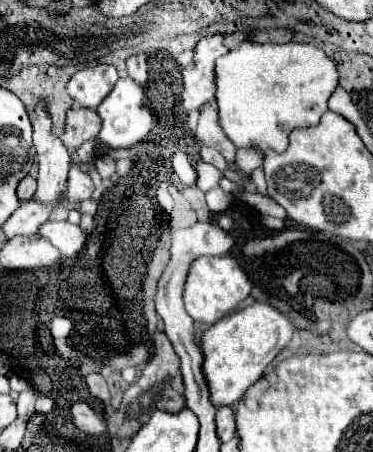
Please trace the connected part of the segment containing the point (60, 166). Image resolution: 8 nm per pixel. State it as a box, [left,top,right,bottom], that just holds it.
[33,100,71,204]

